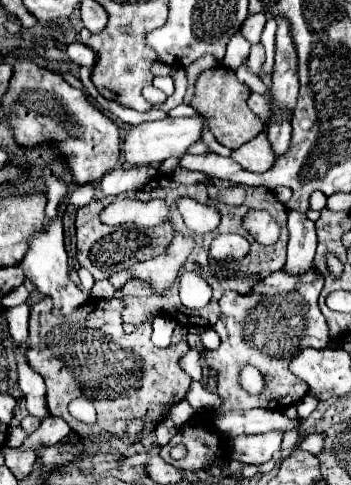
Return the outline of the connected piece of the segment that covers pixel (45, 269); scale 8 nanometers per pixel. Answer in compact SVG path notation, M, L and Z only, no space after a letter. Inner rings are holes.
M58 208L56 218L46 222L46 228L42 228L42 232L36 232L34 236L30 236L30 248L20 264L20 268L24 270L26 278L46 296L50 296L54 300L54 312L62 312L68 314L72 310L76 310L78 306L82 306L84 302L88 302L88 294L84 294L82 290L76 288L76 284L68 278L68 256L64 250L64 230L62 230L62 218L64 218L64 208Z

